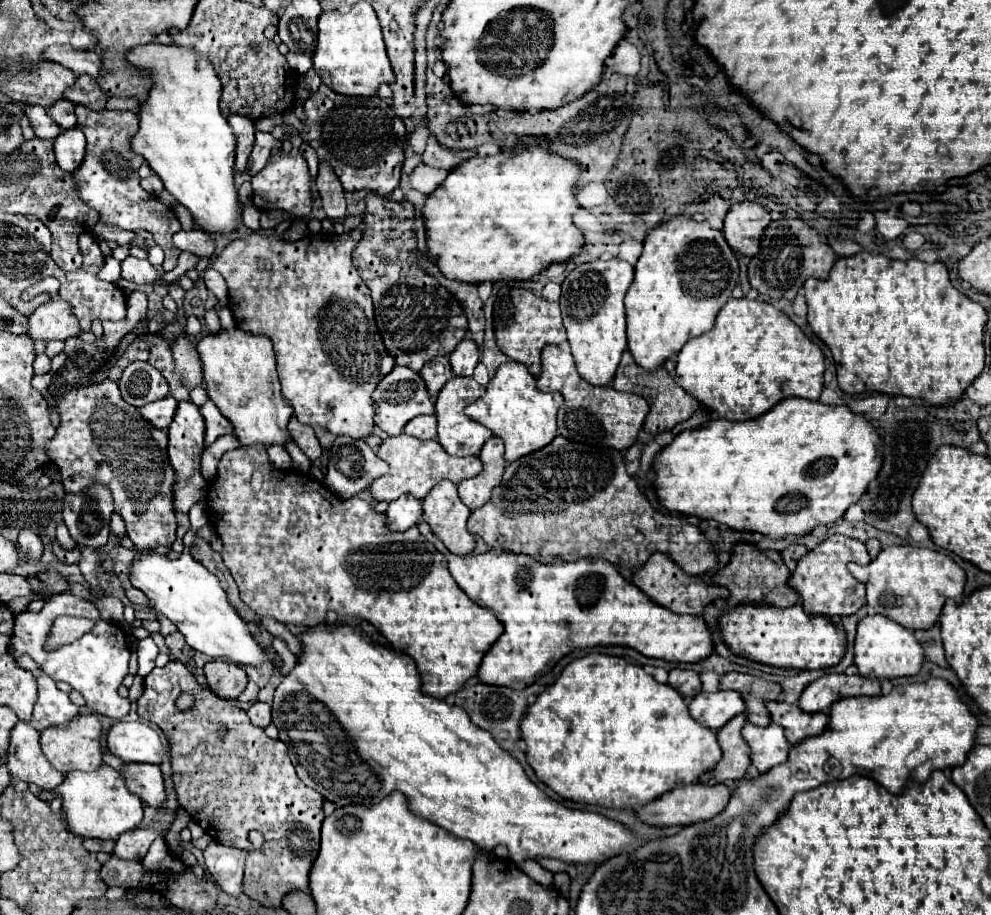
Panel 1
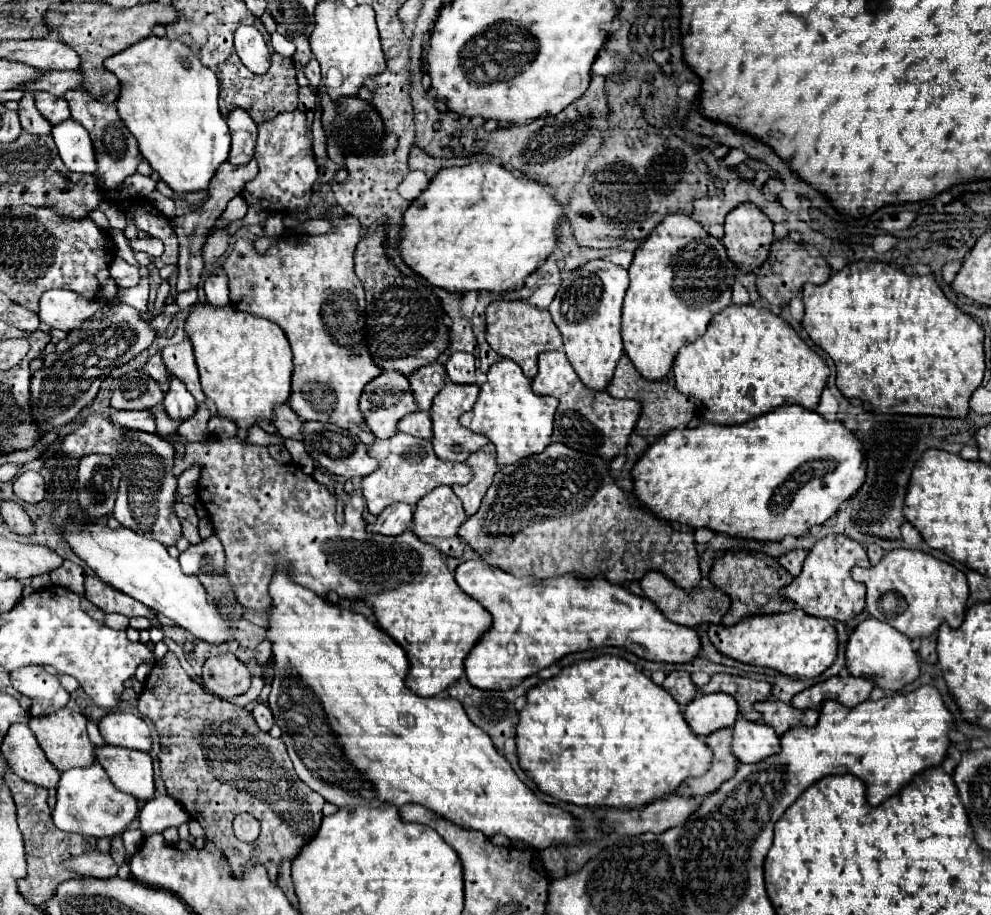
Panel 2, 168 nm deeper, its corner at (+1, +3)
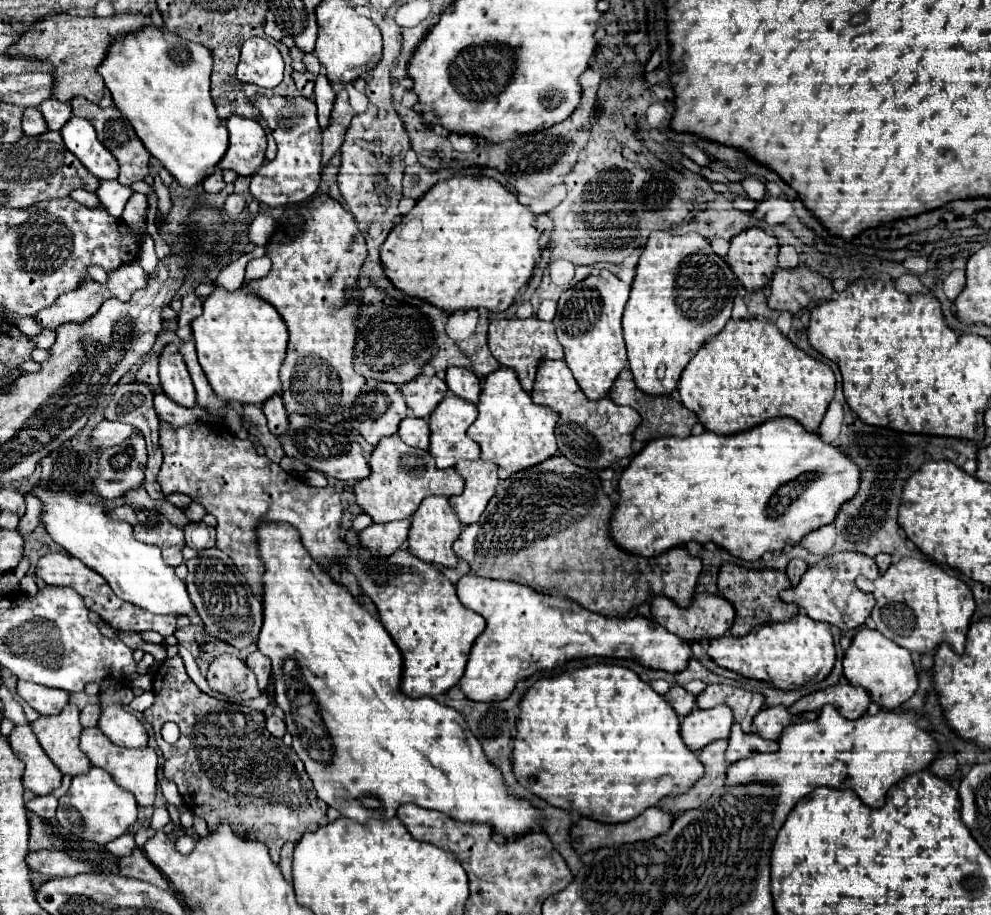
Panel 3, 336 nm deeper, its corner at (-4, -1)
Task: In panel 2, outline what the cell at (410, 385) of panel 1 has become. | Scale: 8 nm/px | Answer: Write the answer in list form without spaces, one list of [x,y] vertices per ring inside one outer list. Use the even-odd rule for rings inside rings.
[[[381,372],[373,378],[359,400],[365,424],[377,438],[391,438],[397,432],[397,422],[417,410],[409,380],[397,372]]]

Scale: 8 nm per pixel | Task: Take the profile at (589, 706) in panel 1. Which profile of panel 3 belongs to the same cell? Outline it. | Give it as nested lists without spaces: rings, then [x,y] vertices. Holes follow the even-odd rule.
[[[594,664],[594,666],[588,666],[588,668],[574,670],[570,674],[560,674],[560,676],[554,676],[554,678],[540,678],[540,680],[536,680],[536,684],[520,700],[520,722],[518,722],[518,734],[514,738],[512,766],[514,766],[516,780],[522,786],[526,786],[530,792],[534,792],[536,796],[544,798],[548,804],[558,806],[558,808],[564,808],[564,810],[572,810],[574,808],[582,816],[594,818],[594,820],[604,822],[604,824],[616,824],[616,822],[632,820],[638,814],[642,814],[642,810],[646,810],[650,806],[656,806],[664,796],[684,794],[704,774],[704,766],[702,766],[702,762],[698,762],[698,752],[692,752],[684,744],[684,740],[680,736],[680,720],[678,720],[678,714],[664,700],[664,696],[660,696],[658,692],[654,692],[650,688],[650,684],[648,682],[642,682],[638,678],[638,674],[632,672],[630,668],[610,666],[610,664]]]

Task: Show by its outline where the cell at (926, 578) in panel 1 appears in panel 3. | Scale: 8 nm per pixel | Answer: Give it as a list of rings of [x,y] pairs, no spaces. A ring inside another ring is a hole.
[[[902,558],[876,580],[858,576],[856,586],[864,592],[874,594],[876,606],[872,618],[876,628],[896,644],[904,646],[910,652],[928,652],[948,642],[954,646],[954,652],[962,654],[970,618],[974,614],[974,596],[966,582],[956,576],[950,576],[938,564],[918,558]]]

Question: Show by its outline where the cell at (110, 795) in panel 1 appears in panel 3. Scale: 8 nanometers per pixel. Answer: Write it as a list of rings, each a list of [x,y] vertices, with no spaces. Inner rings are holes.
[[[94,766],[90,772],[72,778],[70,790],[60,798],[56,810],[56,820],[64,830],[70,830],[70,834],[74,834],[76,838],[92,840],[102,846],[126,834],[136,824],[136,816],[138,816],[136,798],[130,792],[116,786],[116,782],[106,770]]]

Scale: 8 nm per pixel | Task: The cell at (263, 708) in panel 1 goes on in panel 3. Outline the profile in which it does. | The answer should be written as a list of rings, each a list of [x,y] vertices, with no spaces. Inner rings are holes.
[[[276,716],[266,718],[266,728],[268,728],[268,732],[274,734],[276,738],[282,738],[282,736],[286,734],[286,726],[284,726],[284,722],[282,722],[280,718],[276,718]]]

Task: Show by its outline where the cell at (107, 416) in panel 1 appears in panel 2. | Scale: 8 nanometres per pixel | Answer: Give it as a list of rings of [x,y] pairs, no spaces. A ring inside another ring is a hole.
[[[91,414],[83,424],[73,424],[73,432],[61,440],[61,450],[73,458],[81,458],[87,454],[109,454],[117,462],[117,468],[121,468],[123,472],[113,510],[117,522],[123,528],[161,542],[163,546],[177,544],[177,540],[181,538],[181,524],[171,512],[177,490],[177,478],[171,474],[175,456],[175,448],[171,446],[171,442],[157,434],[117,430],[105,416]]]

